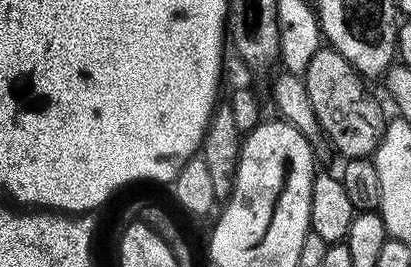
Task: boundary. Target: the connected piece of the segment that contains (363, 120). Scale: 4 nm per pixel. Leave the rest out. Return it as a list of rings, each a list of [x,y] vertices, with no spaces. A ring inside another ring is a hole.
[[[321,46],[310,60],[302,79],[329,145],[332,144],[343,159],[373,157],[387,132],[388,116],[382,112],[381,104],[366,90],[365,81],[353,65],[332,47]]]

